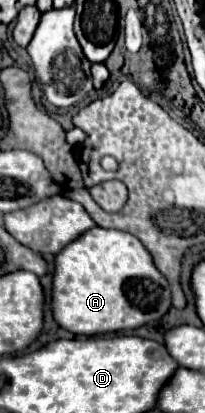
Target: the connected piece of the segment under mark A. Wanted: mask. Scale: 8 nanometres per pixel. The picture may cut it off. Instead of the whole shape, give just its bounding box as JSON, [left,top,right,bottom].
[51,228,171,336]

